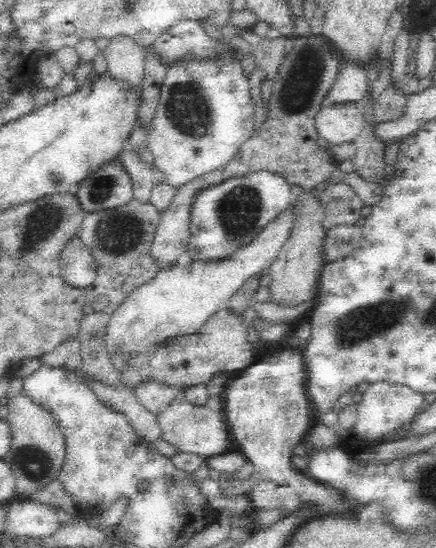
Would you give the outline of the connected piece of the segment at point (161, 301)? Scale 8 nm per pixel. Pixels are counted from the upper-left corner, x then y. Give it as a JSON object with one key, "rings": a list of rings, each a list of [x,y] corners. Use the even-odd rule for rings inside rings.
{"rings":[[[288,211],[276,217],[255,239],[242,245],[224,258],[198,259],[180,265],[172,262],[159,268],[159,273],[124,300],[115,314],[111,315],[107,338],[110,353],[117,348],[132,354],[136,350],[144,350],[164,337],[174,337],[182,333],[194,333],[200,321],[206,321],[216,309],[228,306],[230,297],[243,284],[258,272],[267,272],[269,265],[278,256],[285,238],[289,235],[293,217]]]}

